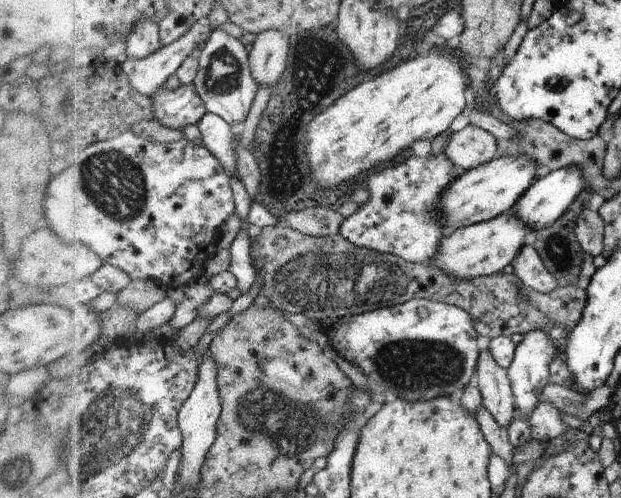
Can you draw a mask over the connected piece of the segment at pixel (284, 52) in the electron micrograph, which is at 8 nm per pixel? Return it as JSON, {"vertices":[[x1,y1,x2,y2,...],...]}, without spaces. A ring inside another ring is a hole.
{"vertices":[[280,30,260,33,251,47,251,67,254,79,262,87,275,88,288,69,288,55,292,51,292,39]]}

